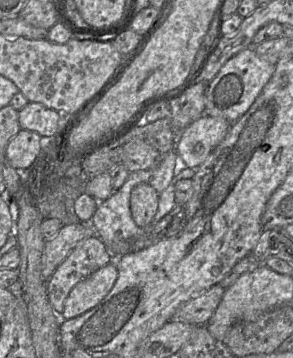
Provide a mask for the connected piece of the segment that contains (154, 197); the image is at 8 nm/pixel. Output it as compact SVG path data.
M148 183L136 185L130 196L133 220L141 227L148 227L158 210L160 194Z

